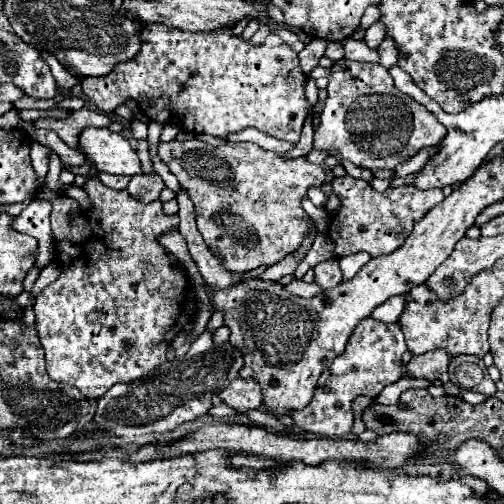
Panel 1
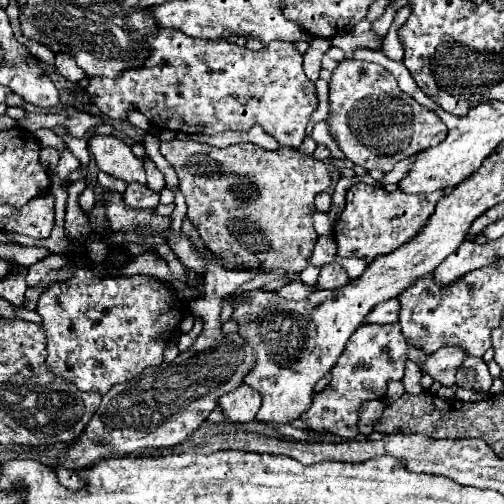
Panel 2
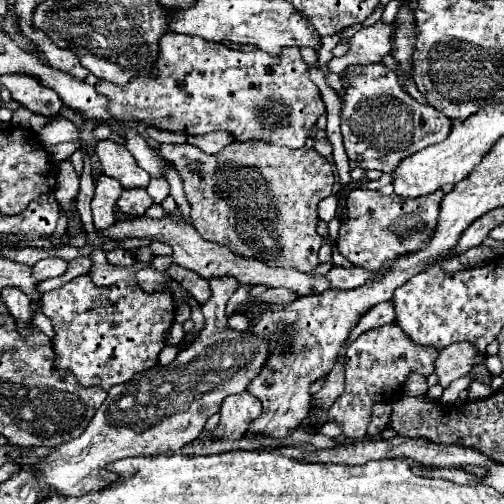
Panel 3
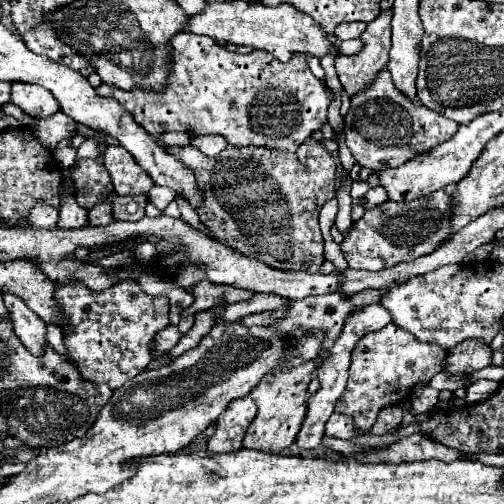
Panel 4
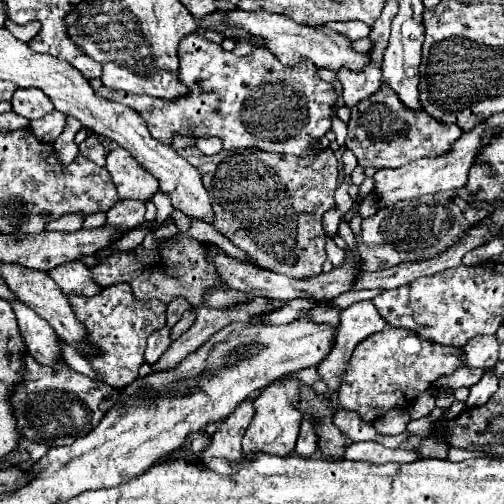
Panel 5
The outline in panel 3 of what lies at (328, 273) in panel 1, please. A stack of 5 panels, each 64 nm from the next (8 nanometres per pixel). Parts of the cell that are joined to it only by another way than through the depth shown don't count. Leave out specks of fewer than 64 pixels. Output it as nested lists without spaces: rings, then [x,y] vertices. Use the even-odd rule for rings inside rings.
[[[332,266],[326,272],[326,280],[330,282],[330,288],[358,288],[358,284],[364,284],[368,276],[376,276],[376,272],[368,272],[364,268],[342,268]]]

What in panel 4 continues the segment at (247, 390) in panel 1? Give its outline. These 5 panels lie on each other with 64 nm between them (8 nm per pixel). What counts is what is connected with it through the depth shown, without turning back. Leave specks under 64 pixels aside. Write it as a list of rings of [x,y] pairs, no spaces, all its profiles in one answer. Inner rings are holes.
[[[250,396],[232,400],[232,404],[228,404],[228,408],[220,414],[216,422],[216,432],[208,438],[208,450],[218,454],[242,448],[242,438],[256,414],[258,406]]]

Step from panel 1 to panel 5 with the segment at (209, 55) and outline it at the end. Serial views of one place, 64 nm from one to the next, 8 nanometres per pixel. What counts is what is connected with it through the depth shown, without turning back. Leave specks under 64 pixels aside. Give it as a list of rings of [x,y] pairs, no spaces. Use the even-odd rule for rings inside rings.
[[[188,34],[180,40],[178,60],[180,60],[178,78],[188,88],[188,96],[180,96],[178,100],[154,102],[152,96],[134,96],[106,86],[100,86],[96,92],[102,98],[120,102],[136,110],[144,118],[150,134],[164,144],[170,144],[170,138],[174,134],[192,138],[218,136],[222,140],[222,146],[232,150],[252,146],[266,152],[284,152],[300,156],[308,152],[312,142],[320,140],[330,130],[330,114],[336,102],[336,92],[332,84],[316,76],[316,66],[308,60],[302,60],[296,66],[284,66],[276,60],[276,56],[272,56],[272,52],[266,52],[264,48],[254,48],[252,54],[240,58],[232,52],[226,52],[220,44],[206,40],[202,34]]]

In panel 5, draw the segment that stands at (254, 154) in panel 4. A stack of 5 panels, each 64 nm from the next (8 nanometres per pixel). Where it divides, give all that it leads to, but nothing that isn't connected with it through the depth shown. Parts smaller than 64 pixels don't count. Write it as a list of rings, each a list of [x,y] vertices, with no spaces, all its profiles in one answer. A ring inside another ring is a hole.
[[[316,142],[306,156],[268,154],[258,148],[220,150],[218,156],[224,156],[224,160],[216,164],[216,172],[212,172],[212,184],[204,184],[212,198],[212,226],[262,268],[292,278],[320,274],[322,264],[326,262],[322,216],[326,210],[334,208],[334,190],[338,186],[338,160],[332,148],[322,150],[320,142]]]

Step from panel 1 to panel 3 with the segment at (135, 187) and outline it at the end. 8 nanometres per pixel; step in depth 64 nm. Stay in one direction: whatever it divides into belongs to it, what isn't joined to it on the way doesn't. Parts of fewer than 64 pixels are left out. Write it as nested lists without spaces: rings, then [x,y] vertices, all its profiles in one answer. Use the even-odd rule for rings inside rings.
[[[128,188],[118,198],[116,208],[120,208],[120,212],[130,214],[130,216],[142,216],[146,212],[146,208],[150,208],[152,204],[154,204],[154,200],[150,198],[150,194],[144,188]]]

